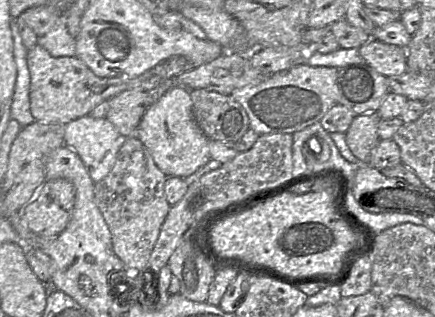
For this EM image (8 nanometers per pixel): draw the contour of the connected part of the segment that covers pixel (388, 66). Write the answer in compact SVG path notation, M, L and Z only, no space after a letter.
M370 39L359 48L365 64L379 74L388 77L406 72L406 48L386 43L378 39Z

